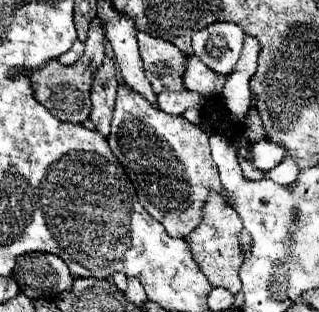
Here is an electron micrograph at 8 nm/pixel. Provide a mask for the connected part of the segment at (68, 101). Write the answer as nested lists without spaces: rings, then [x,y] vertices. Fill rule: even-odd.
[[[95,16],[91,28],[89,28],[89,38],[85,42],[83,56],[71,64],[71,66],[57,66],[57,60],[53,60],[53,64],[47,64],[45,68],[31,72],[31,80],[33,80],[33,92],[37,96],[37,100],[59,120],[63,122],[73,122],[73,124],[83,124],[89,118],[91,112],[91,84],[93,84],[93,76],[97,72],[97,68],[101,66],[103,58],[105,58],[105,34],[103,28],[99,28],[97,24],[101,24],[101,18]]]

